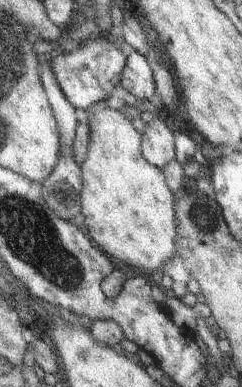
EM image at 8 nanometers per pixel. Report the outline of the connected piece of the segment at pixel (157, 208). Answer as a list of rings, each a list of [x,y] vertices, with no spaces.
[[[103,107],[89,115],[90,143],[80,164],[82,189],[81,214],[89,237],[97,248],[110,259],[121,261],[125,267],[135,267],[145,273],[163,270],[165,263],[174,257],[176,245],[175,197],[167,187],[162,171],[146,163],[141,156],[141,135],[131,121],[120,111]]]

